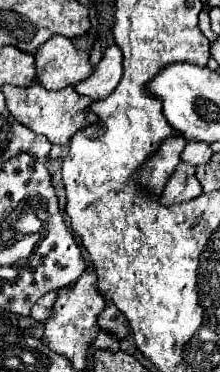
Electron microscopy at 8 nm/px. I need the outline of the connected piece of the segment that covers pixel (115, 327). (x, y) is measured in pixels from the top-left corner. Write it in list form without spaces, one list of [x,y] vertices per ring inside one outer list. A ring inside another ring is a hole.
[[[107,302],[105,308],[103,308],[103,312],[101,312],[101,315],[97,319],[97,326],[101,330],[111,332],[113,336],[117,336],[121,340],[123,336],[127,336],[127,326],[125,326],[123,314],[119,312],[119,316],[117,316],[117,312],[119,312],[117,306],[113,302]]]

